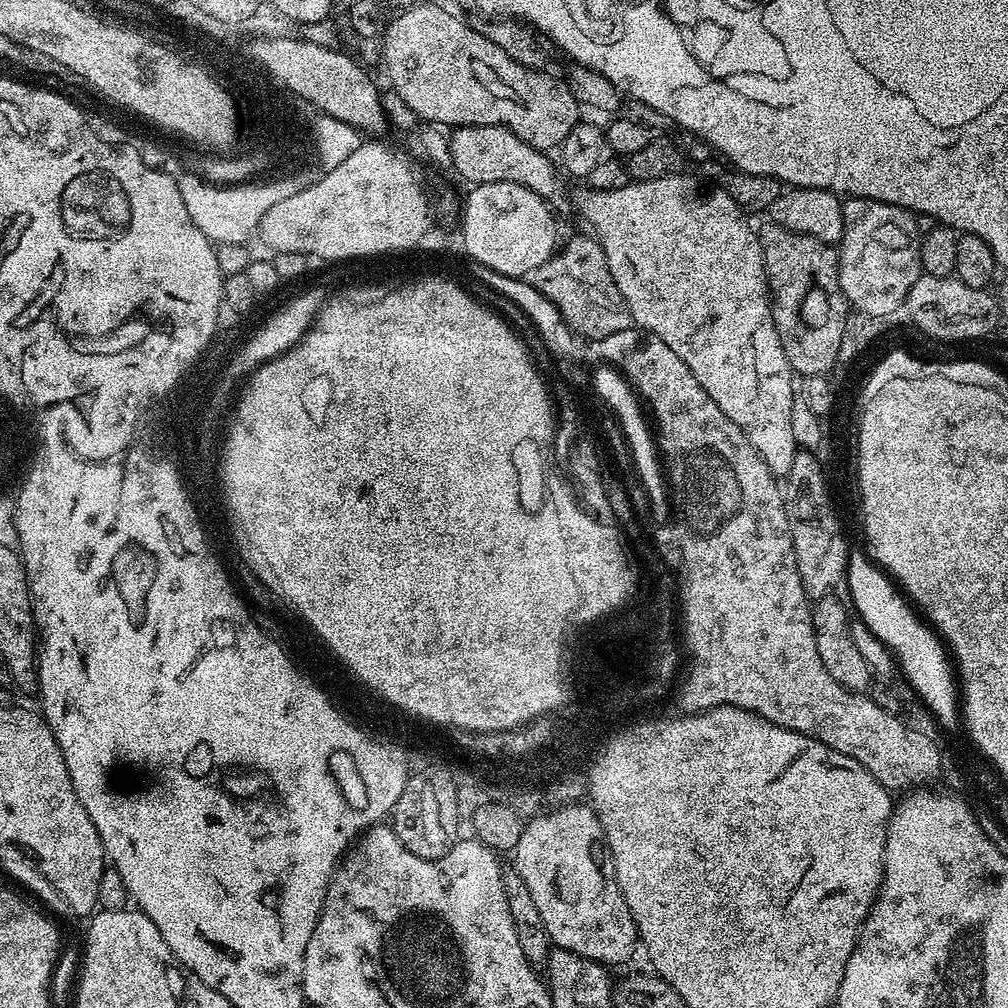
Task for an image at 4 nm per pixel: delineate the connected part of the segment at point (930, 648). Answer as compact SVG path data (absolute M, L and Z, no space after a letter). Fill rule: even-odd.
M853 551L849 555L846 573L846 585L852 595L850 604L855 615L884 643L899 671L900 668L904 671L909 686L924 699L925 706L936 715L937 722L952 724L956 720L957 723L962 712L958 703L958 680L945 645L939 635L917 615L913 605L898 591L897 585L861 552Z

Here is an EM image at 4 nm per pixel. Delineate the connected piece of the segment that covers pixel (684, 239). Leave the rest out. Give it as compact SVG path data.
M669 174L653 180L638 180L629 182L621 189L605 192L583 186L576 193L571 193L570 200L574 208L576 204L577 210L588 219L589 226L593 228L591 231L594 233L595 240L599 242L601 250L606 254L606 266L630 310L633 325L662 338L662 342L666 342L666 346L670 346L670 350L674 350L674 354L678 354L678 358L682 358L682 362L690 366L690 374L694 374L694 378L698 378L698 386L702 386L702 390L706 390L706 394L714 398L718 410L722 410L722 414L726 414L726 418L730 418L730 422L734 422L734 426L738 426L742 434L746 434L750 446L758 450L762 462L766 462L769 470L778 478L784 478L793 466L798 451L791 422L791 403L794 402L795 396L791 389L791 382L794 373L782 350L780 335L772 317L772 301L768 291L768 275L764 269L760 238L757 229L755 227L752 229L748 225L749 217L744 209L737 206L726 189L713 186L692 174Z

